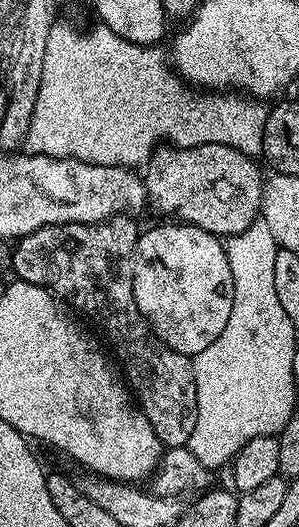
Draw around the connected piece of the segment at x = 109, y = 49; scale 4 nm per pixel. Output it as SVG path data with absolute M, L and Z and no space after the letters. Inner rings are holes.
M59 20L51 28L51 36L47 36L47 52L43 56L43 84L39 84L39 100L35 100L35 112L31 116L31 128L27 139L28 149L32 153L46 154L52 158L74 158L80 162L90 162L100 166L128 166L130 168L144 167L152 158L160 140L183 148L203 144L227 144L252 159L256 159L261 154L263 128L267 124L267 116L270 111L270 107L264 101L252 96L242 96L237 92L194 92L182 81L176 69L167 61L166 51L164 54L160 45L140 46L131 40L123 40L123 36L111 32L111 28L107 28L103 24L96 25L90 30L76 30L75 27L68 26L65 20Z

